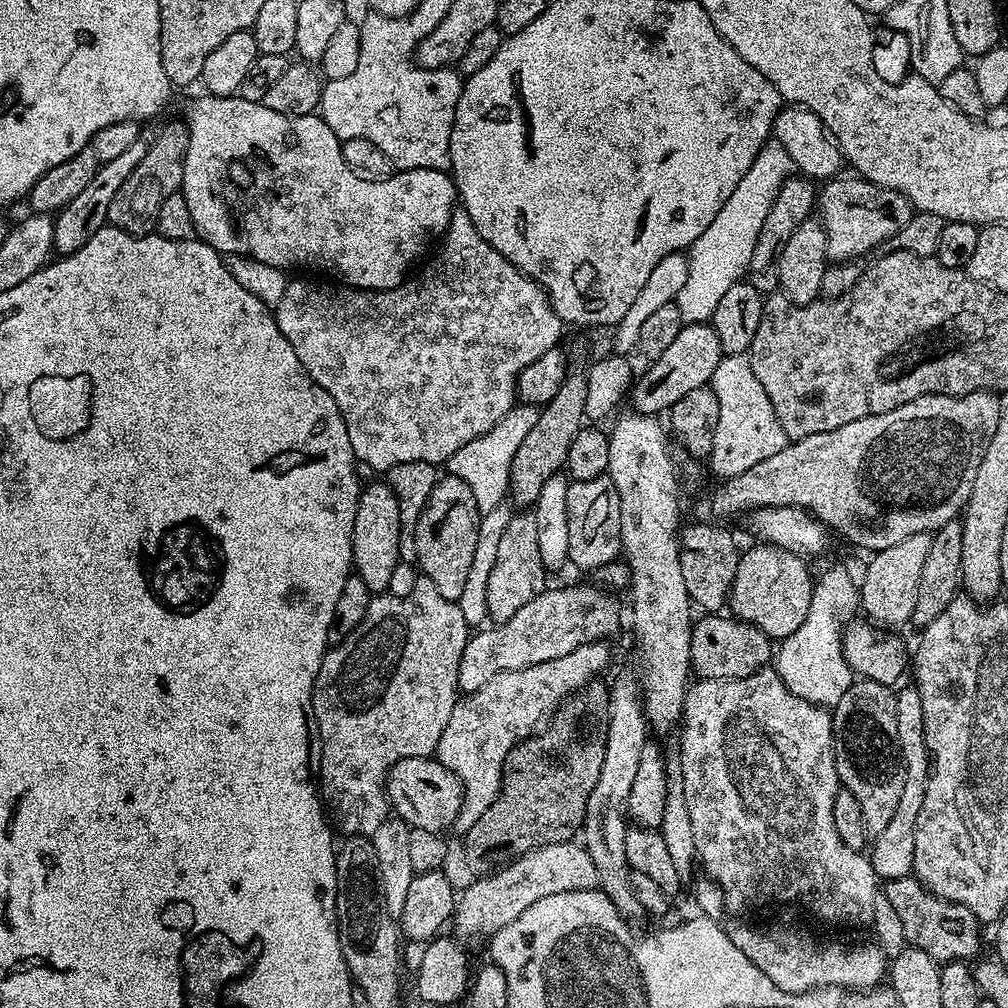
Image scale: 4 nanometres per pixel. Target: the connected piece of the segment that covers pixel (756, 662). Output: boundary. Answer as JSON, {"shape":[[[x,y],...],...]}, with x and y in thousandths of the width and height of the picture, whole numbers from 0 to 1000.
{"shape":[[[698,609],[688,618],[685,629],[687,667],[699,675],[731,675],[763,662],[768,651],[767,636],[754,623],[722,609]]]}

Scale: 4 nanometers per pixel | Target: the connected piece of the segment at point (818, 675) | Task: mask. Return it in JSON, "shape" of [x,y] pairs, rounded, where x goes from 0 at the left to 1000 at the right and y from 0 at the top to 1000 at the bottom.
{"shape":[[[836,559],[821,563],[817,568],[813,568],[812,574],[806,582],[806,600],[802,606],[800,617],[788,625],[788,629],[781,631],[779,635],[773,636],[772,646],[768,651],[768,662],[773,667],[778,680],[792,692],[803,694],[811,700],[827,700],[839,688],[844,681],[847,668],[837,652],[837,633],[835,630],[835,618],[829,611],[841,611],[845,606],[853,603],[853,585],[850,576],[843,573],[840,563]]]}

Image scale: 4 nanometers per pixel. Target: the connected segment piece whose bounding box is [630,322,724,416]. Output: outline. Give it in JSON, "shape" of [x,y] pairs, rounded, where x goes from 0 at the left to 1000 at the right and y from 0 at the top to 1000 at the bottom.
{"shape":[[[705,320],[680,321],[679,326],[669,335],[669,340],[656,351],[652,357],[646,358],[639,370],[626,384],[627,401],[636,413],[651,413],[655,409],[662,410],[673,399],[673,395],[681,395],[685,387],[699,384],[705,378],[708,367],[712,367],[712,359],[718,352],[712,339],[712,331],[708,331]]]}

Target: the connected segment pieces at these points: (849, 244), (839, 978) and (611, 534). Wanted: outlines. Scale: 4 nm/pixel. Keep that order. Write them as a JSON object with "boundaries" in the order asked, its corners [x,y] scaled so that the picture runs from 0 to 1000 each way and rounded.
{"boundaries":[[[[856,177],[833,178],[822,178],[812,190],[812,217],[817,226],[819,248],[825,260],[860,255],[864,246],[871,245],[876,238],[877,241],[884,239],[885,234],[898,226],[907,213],[905,201],[885,187],[864,183]]],[[[738,917],[723,920],[721,927],[724,935],[728,935],[728,938],[732,938],[732,942],[736,942],[736,946],[740,946],[768,978],[781,984],[802,986],[810,982],[806,980],[821,980],[824,976],[836,982],[865,982],[879,968],[879,949],[865,935],[849,937],[846,940],[836,940],[833,937],[813,940],[804,930],[793,929],[790,925],[757,925]]],[[[603,471],[584,476],[567,476],[562,486],[562,510],[565,518],[566,563],[590,565],[608,559],[616,551],[615,499],[613,486]]]]}

